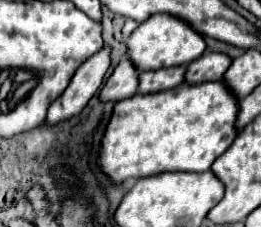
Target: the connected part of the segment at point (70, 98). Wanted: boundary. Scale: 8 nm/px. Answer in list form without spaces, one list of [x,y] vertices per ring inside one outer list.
[[[104,45],[88,61],[84,61],[84,65],[80,65],[80,69],[74,73],[70,85],[50,105],[46,121],[58,123],[58,121],[70,119],[86,107],[86,103],[92,99],[92,95],[100,89],[100,85],[104,81],[104,75],[110,67],[110,51],[112,51],[112,47]]]

